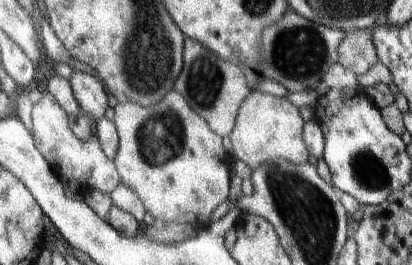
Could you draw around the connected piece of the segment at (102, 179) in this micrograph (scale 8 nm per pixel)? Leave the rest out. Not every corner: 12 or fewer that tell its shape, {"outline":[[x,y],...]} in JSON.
{"outline":[[44,91],[32,108],[34,146],[62,184],[111,193],[121,178],[98,137],[70,130]]}

